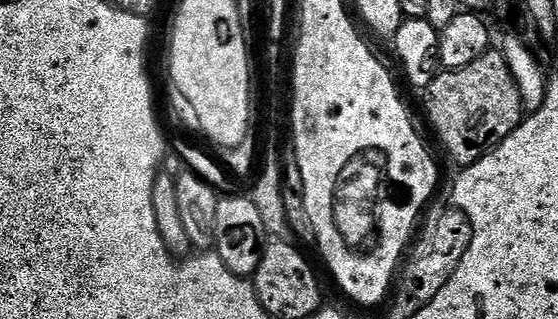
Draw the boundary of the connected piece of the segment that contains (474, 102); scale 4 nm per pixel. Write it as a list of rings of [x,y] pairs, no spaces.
[[[493,47],[488,49],[469,67],[436,72],[425,90],[427,117],[443,144],[443,149],[459,164],[472,165],[490,153],[523,122],[525,110],[511,78],[505,55]]]

